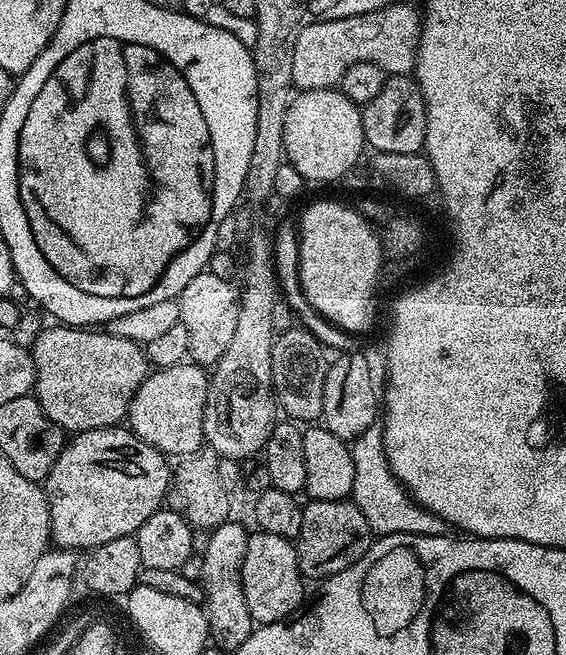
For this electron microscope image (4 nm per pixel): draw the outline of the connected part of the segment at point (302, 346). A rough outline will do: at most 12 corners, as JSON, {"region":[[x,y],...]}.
{"region":[[301,326],[272,341],[272,391],[292,422],[323,417],[330,355]]}

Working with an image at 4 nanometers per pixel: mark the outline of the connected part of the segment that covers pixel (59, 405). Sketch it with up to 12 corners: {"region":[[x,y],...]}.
{"region":[[52,326],[36,401],[65,433],[115,428],[150,365],[130,338]]}

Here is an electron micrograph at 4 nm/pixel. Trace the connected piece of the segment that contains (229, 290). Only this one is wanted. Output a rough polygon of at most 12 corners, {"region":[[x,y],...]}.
{"region":[[198,273],[178,294],[188,354],[214,366],[238,327],[233,281]]}

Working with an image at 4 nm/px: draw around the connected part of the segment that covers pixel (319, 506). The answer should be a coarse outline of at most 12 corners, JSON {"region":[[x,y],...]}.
{"region":[[309,499],[294,541],[301,576],[358,562],[374,533],[351,499]]}

